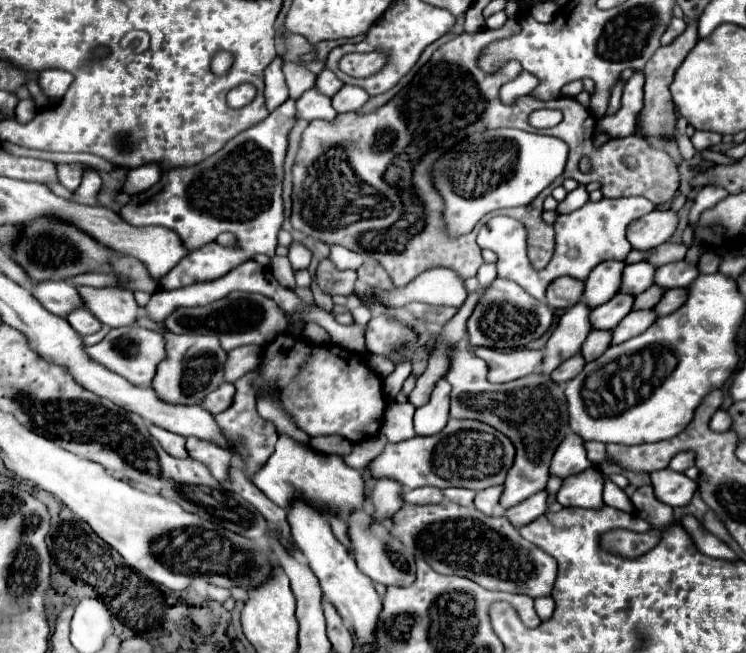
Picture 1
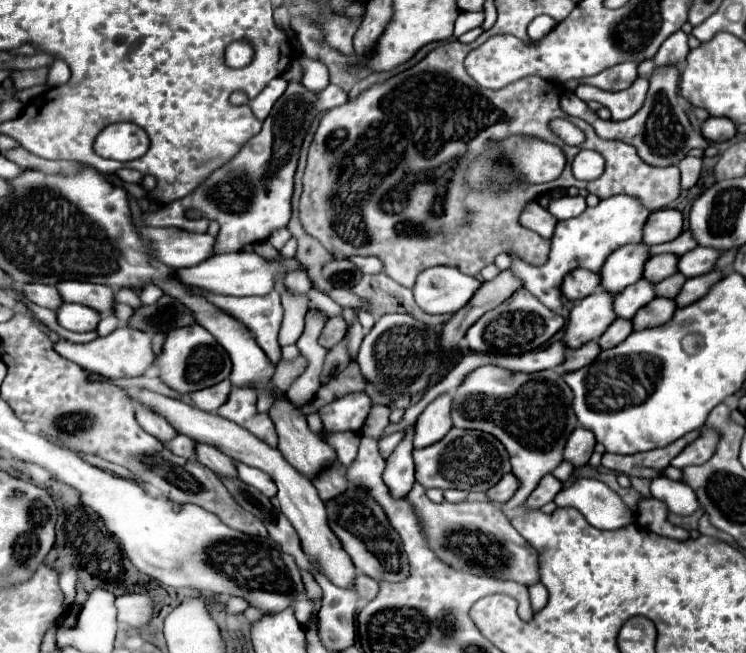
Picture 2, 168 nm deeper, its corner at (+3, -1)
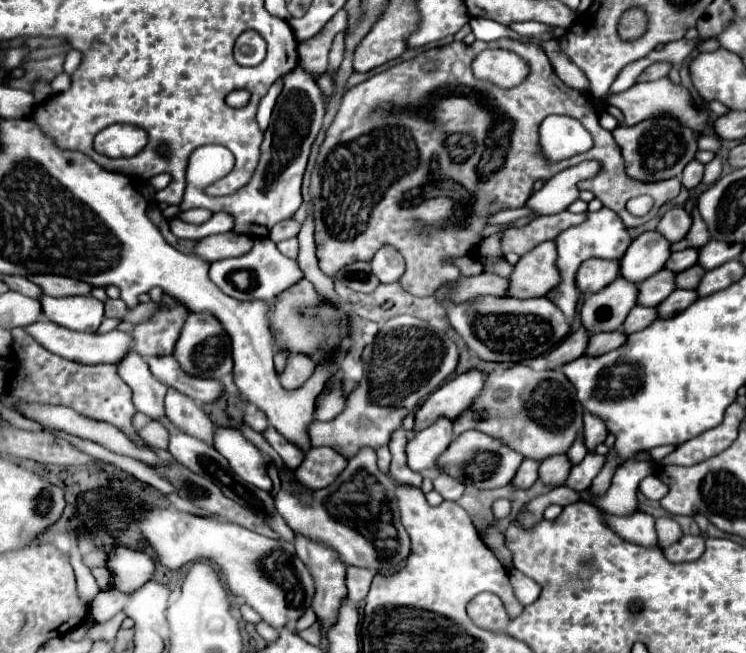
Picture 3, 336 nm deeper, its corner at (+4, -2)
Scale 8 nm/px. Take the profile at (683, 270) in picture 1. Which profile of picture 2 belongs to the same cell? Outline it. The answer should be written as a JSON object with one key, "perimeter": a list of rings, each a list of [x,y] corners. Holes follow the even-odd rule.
{"perimeter":[[[697,246],[695,250],[687,252],[681,256],[679,260],[679,272],[685,274],[687,278],[693,278],[693,274],[705,274],[705,270],[713,270],[715,262],[719,260],[723,252],[715,250],[715,248],[705,248],[705,246]]]}

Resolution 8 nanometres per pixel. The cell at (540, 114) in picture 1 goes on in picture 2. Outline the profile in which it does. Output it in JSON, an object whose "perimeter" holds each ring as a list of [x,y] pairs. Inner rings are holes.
{"perimeter":[[[669,66],[669,68],[657,68],[651,78],[649,78],[651,86],[649,86],[649,92],[647,92],[647,100],[643,104],[643,108],[633,114],[631,118],[627,120],[621,120],[621,122],[605,122],[601,120],[583,100],[579,100],[573,92],[567,92],[563,98],[561,98],[561,108],[563,112],[571,114],[571,116],[577,116],[585,122],[589,122],[597,136],[605,138],[605,140],[621,140],[629,146],[633,146],[637,150],[637,154],[641,156],[641,160],[645,164],[651,164],[651,166],[673,166],[673,164],[679,164],[687,154],[689,150],[693,148],[707,148],[707,140],[701,136],[701,132],[697,132],[683,106],[681,106],[681,100],[679,100],[679,94],[677,94],[677,84],[679,84],[679,70],[675,66]]]}

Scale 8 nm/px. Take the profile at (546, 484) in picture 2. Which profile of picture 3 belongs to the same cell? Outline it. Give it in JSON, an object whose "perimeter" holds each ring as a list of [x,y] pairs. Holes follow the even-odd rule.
{"perimeter":[[[554,455],[552,459],[544,459],[544,463],[540,463],[540,471],[538,471],[538,479],[544,485],[550,487],[560,487],[566,483],[568,471],[570,471],[570,461],[566,455]]]}

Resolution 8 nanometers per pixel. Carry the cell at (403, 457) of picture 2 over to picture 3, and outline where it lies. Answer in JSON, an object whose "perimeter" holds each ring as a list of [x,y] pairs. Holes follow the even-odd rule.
{"perimeter":[[[470,369],[468,373],[462,373],[456,379],[444,383],[416,411],[414,429],[408,435],[412,437],[424,427],[432,425],[440,415],[446,415],[450,419],[460,415],[460,411],[464,411],[464,407],[468,407],[468,403],[472,403],[472,399],[480,393],[482,383],[484,373],[480,373],[478,369]]]}

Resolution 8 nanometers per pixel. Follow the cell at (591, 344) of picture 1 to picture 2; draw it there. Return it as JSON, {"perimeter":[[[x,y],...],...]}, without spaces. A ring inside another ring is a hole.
{"perimeter":[[[617,318],[617,320],[605,330],[605,334],[599,338],[599,346],[601,346],[603,350],[613,348],[613,346],[617,346],[619,342],[623,342],[631,332],[633,332],[633,322],[631,322],[631,320],[625,320],[625,318]]]}

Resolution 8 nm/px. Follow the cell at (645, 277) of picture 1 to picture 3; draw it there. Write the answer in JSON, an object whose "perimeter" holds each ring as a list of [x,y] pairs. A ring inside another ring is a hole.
{"perimeter":[[[684,249],[684,251],[672,253],[670,259],[666,261],[664,269],[672,271],[672,273],[680,273],[680,271],[696,265],[696,259],[698,259],[698,249]]]}

